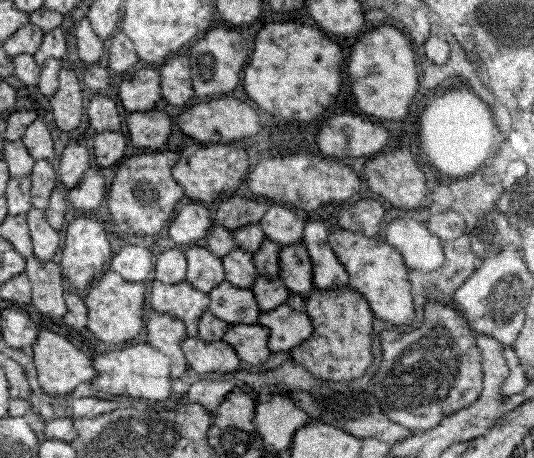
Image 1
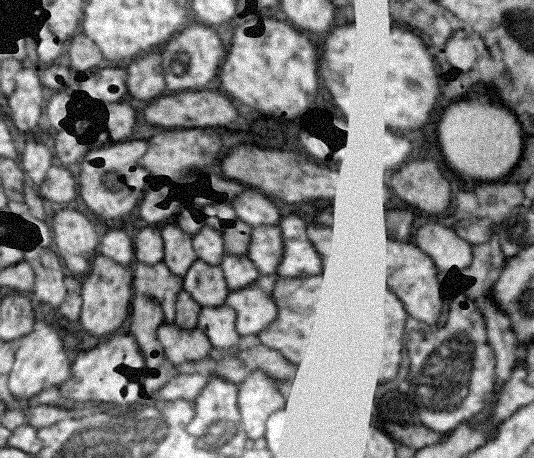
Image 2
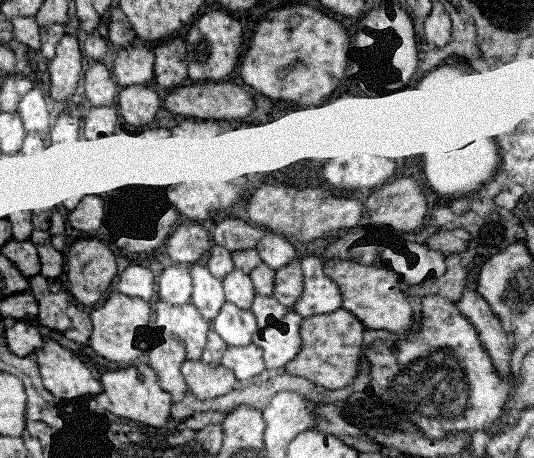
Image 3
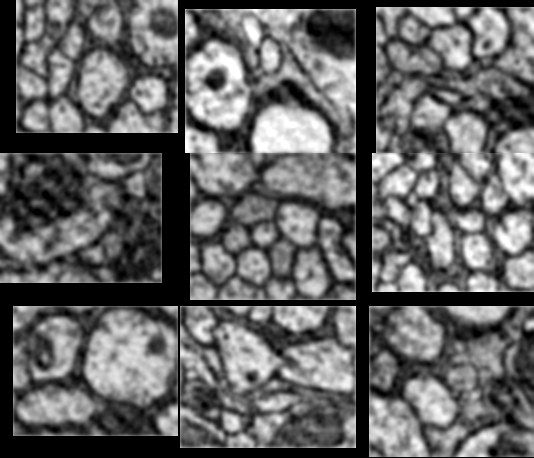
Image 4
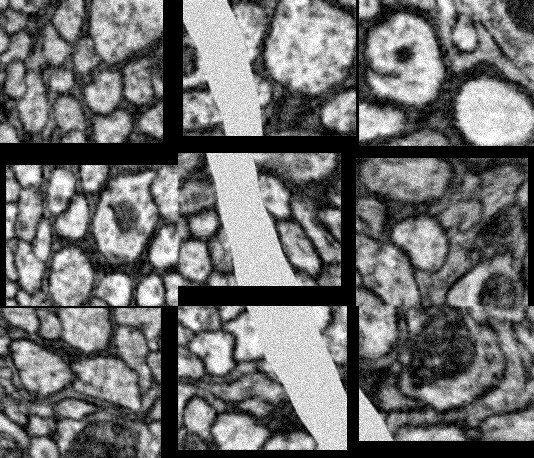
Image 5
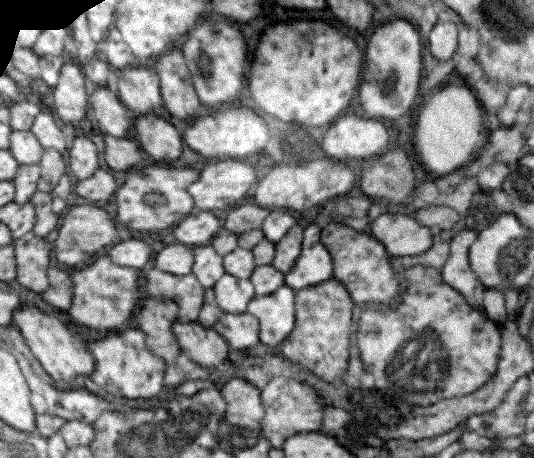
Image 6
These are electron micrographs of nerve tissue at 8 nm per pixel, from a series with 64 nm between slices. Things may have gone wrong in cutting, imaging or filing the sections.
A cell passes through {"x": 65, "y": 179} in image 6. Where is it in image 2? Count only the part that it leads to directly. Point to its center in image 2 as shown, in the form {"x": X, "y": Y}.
{"x": 33, "y": 200}

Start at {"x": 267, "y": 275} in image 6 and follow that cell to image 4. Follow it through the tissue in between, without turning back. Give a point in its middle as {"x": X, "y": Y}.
{"x": 280, "y": 292}

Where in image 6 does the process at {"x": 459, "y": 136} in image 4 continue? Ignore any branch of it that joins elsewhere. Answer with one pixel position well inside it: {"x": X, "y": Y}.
{"x": 289, "y": 408}

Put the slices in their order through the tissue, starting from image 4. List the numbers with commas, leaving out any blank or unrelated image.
4, 5, 1, 2, 3, 6

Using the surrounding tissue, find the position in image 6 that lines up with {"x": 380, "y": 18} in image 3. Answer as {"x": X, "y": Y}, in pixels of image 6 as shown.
{"x": 391, "y": 34}

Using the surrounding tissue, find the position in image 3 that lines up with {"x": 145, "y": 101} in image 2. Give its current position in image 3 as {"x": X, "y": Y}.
{"x": 170, "y": 88}

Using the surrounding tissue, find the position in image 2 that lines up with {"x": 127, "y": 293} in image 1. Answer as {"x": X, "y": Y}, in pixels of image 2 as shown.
{"x": 118, "y": 277}

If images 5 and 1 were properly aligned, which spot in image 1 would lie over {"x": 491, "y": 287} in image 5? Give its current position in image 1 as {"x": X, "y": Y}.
{"x": 496, "y": 291}

